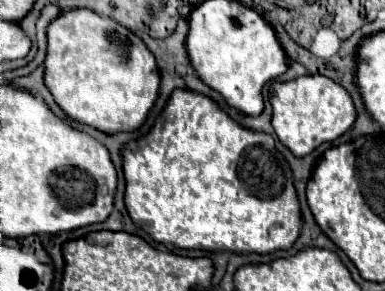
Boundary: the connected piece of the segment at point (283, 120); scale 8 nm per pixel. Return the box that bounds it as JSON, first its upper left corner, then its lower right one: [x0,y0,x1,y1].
[270,75,356,157]

